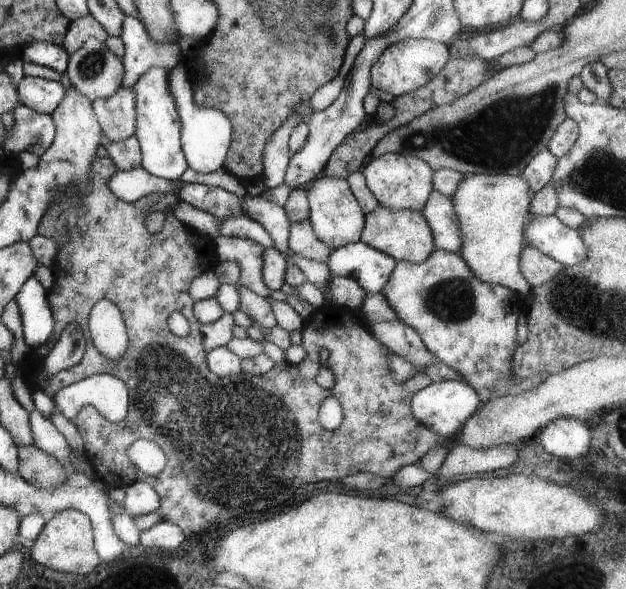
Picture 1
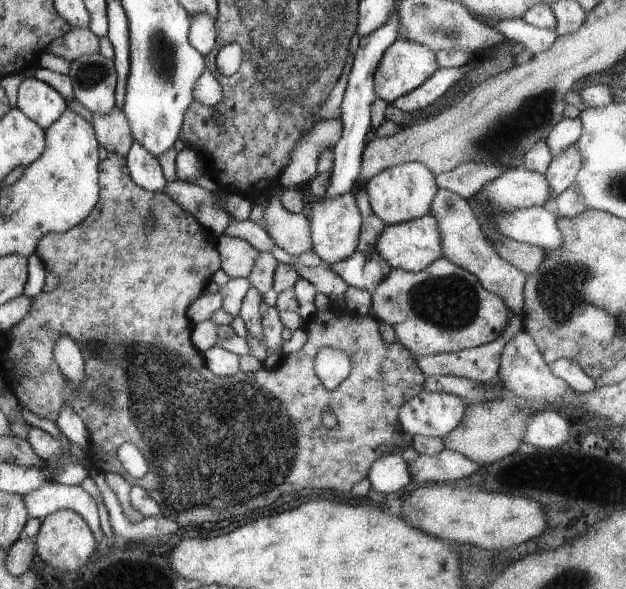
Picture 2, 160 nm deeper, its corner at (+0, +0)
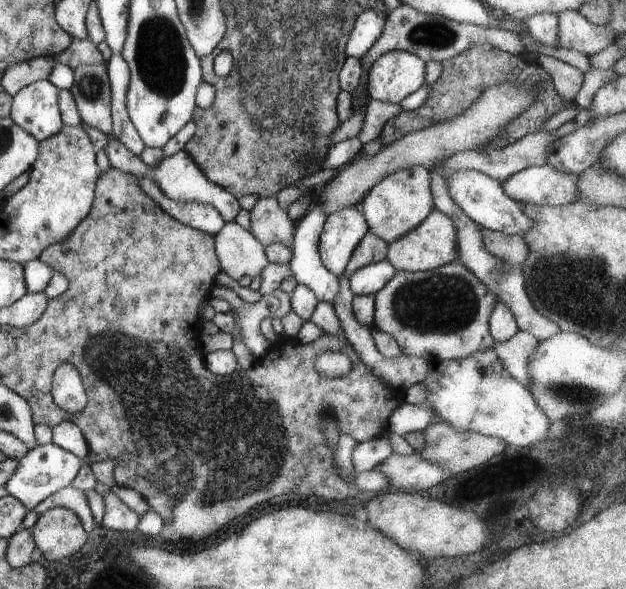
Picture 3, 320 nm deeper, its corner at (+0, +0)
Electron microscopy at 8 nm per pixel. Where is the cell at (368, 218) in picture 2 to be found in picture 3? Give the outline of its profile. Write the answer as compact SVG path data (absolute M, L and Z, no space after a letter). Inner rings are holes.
M367 231L351 253L342 272L343 276L348 280L355 270L365 265L382 261L386 258L386 250L386 242Z

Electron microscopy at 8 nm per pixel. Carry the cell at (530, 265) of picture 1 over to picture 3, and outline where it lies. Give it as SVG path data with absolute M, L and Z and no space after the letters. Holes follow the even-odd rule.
M478 228L483 247L509 267L519 268L527 256L527 247L519 234L506 235L488 228Z

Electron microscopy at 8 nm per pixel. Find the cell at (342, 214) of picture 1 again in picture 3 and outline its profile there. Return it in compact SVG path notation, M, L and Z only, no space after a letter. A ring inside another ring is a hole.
M358 206L342 208L325 217L318 240L323 266L336 277L342 274L353 250L368 231Z

